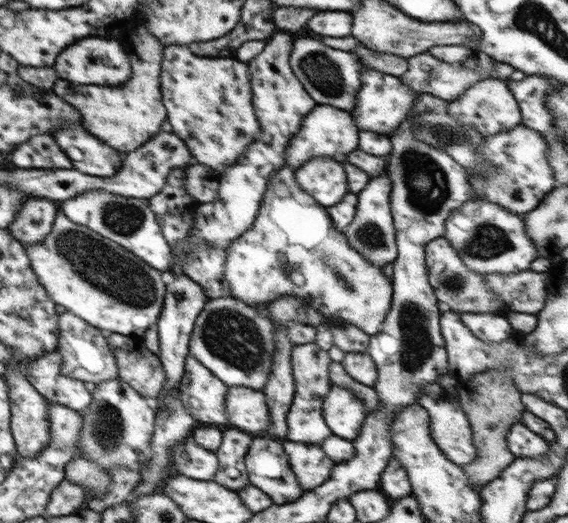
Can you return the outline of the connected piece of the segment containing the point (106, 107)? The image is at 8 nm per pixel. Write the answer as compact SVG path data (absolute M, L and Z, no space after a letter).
M144 23L128 31L122 34L121 39L132 69L132 76L128 82L113 87L80 85L58 79L52 90L81 112L87 132L92 131L94 137L124 155L142 147L150 138L161 132L162 123L167 120L167 111L162 103L160 91L165 46L147 30Z

